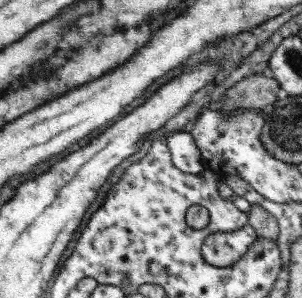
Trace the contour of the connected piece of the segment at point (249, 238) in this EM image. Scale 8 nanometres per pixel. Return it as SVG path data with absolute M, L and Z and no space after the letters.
M247 224L235 232L215 232L209 235L203 244L203 258L217 267L226 267L243 260L245 254L251 252L258 239L257 230Z

